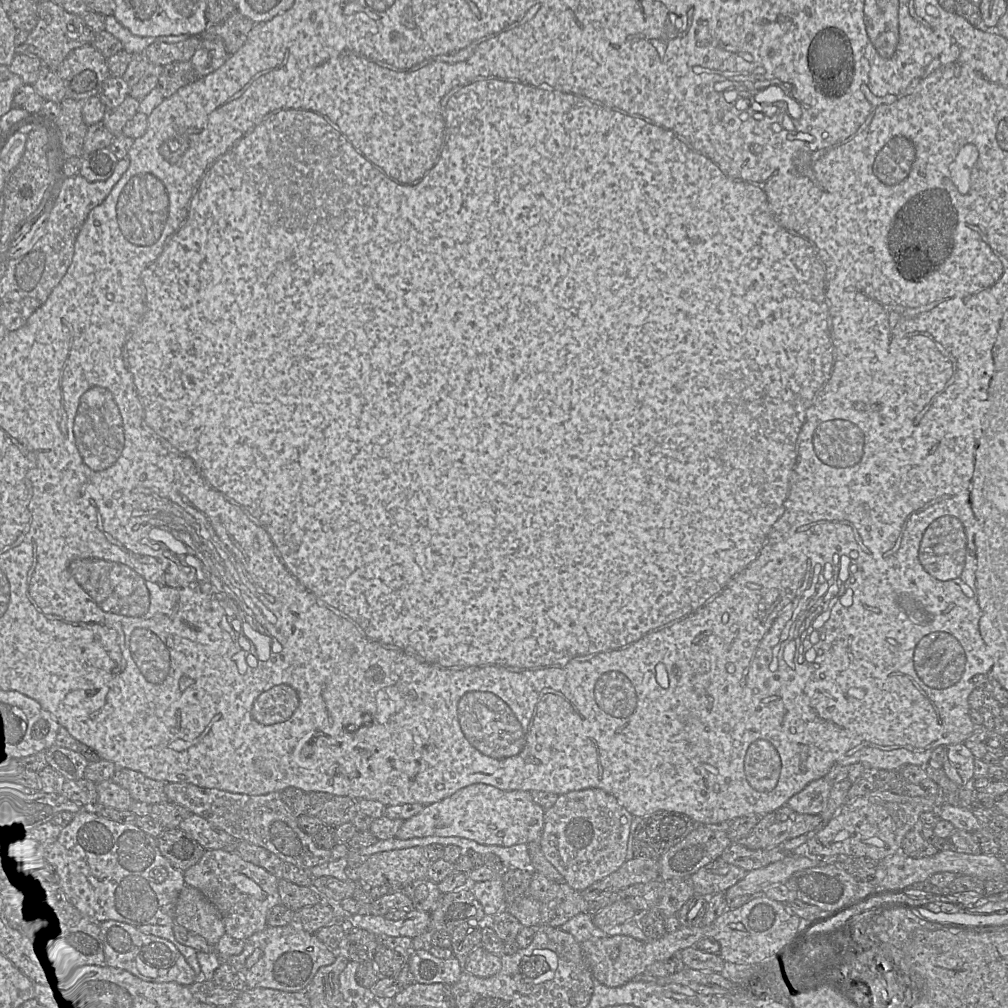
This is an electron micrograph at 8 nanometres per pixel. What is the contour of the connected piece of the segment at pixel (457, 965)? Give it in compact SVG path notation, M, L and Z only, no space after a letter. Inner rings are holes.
M421 948L409 953L407 964L414 980L421 984L443 983L454 985L463 972L463 961L456 956L440 959Z

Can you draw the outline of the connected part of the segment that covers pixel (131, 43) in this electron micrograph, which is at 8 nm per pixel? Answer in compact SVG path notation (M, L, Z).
M114 15L105 17L105 31L111 33L119 39L123 45L123 49L133 55L142 53L145 49L154 42L177 43L186 40L189 35L183 34L179 37L158 36L158 37L142 37L132 34L125 28Z

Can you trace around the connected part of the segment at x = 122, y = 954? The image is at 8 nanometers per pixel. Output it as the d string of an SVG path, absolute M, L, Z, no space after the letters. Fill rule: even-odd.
M107 920L100 924L105 965L126 970L134 976L157 983L176 982L189 987L195 981L195 971L170 941L139 931L136 927Z

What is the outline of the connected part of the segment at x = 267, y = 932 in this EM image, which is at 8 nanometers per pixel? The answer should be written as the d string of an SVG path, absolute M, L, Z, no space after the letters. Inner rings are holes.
M292 921L285 926L266 926L245 940L244 949L239 955L221 960L240 973L248 989L270 988L298 992L306 991L319 968L332 964L335 957L336 952L321 942L316 934L308 933Z

